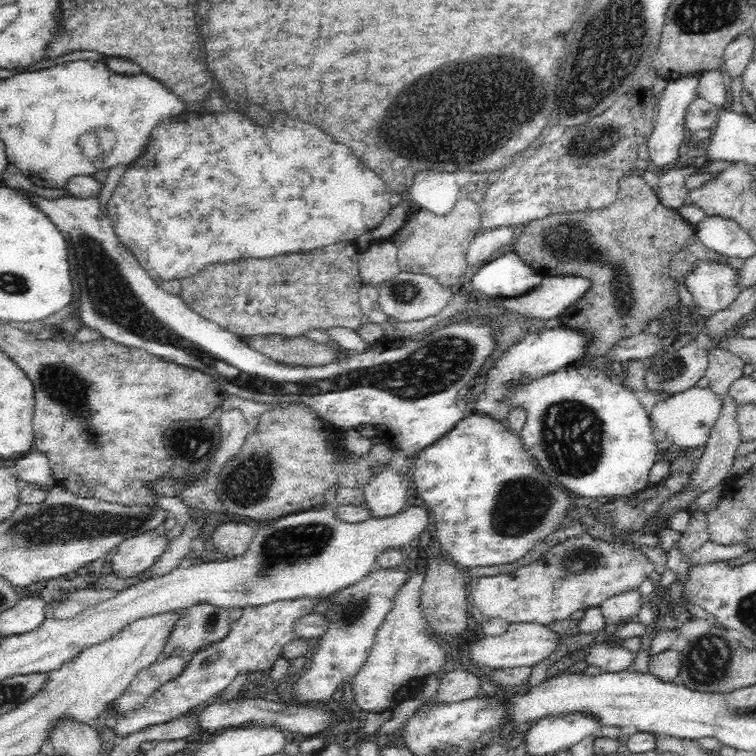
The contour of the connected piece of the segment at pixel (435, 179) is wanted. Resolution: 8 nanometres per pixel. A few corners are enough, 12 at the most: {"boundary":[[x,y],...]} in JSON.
{"boundary":[[416,172],[407,199],[445,215],[461,197],[452,172]]}

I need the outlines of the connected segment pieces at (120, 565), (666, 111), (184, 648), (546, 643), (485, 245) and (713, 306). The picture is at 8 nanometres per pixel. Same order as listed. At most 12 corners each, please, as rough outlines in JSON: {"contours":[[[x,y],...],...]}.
{"contours":[[[155,531],[116,546],[110,570],[118,579],[146,572],[166,550]],[[698,77],[667,81],[645,145],[653,174],[680,163]],[[189,607],[156,662],[196,656],[232,632],[230,612]],[[508,623],[469,644],[464,665],[500,670],[545,660],[557,646],[546,626]],[[512,227],[476,235],[466,252],[464,272],[472,275],[498,246],[511,245]],[[696,260],[684,284],[703,318],[726,308],[734,268]]]}

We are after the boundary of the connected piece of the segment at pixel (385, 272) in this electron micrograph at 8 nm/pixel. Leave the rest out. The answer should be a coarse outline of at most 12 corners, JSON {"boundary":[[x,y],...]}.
{"boundary":[[391,240],[359,256],[363,283],[376,287],[400,272]]}

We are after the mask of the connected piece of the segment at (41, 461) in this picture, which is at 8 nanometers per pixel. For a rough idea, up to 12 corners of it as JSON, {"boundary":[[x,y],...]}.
{"boundary":[[32,451],[16,462],[21,486],[48,494],[57,486],[48,459]]}

